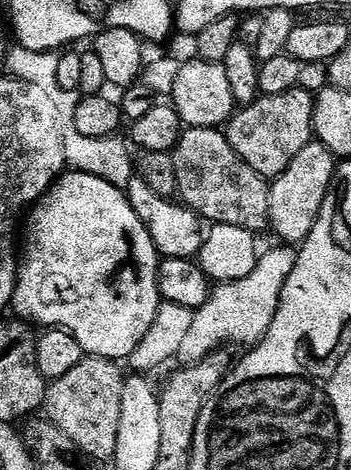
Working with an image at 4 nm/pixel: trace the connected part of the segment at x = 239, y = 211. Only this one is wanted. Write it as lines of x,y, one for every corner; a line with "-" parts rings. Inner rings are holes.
185,127
182,130
177,146
171,152
173,180
177,182
177,195
180,202
196,215
201,216
206,224
235,225
260,233
269,227
269,189
270,184
265,176
255,173
249,165
231,149
229,138
224,130
215,127

